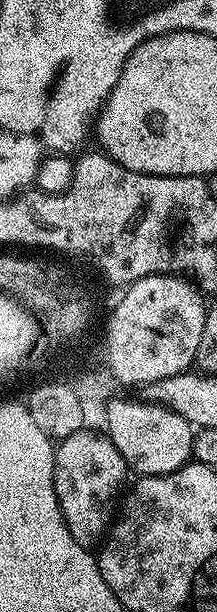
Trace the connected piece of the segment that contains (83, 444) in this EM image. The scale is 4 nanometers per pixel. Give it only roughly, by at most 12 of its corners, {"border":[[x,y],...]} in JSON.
{"border":[[107,433],[59,439],[54,492],[70,536],[95,547],[126,463]]}

